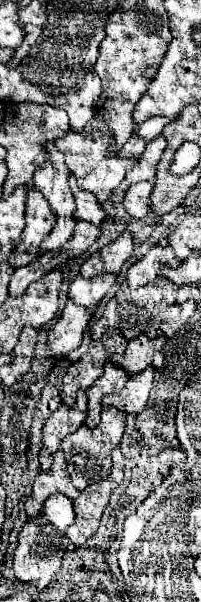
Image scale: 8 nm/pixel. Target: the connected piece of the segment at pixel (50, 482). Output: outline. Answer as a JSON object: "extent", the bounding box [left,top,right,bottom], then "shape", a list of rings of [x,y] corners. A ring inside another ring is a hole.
{"extent":[24,451,80,517],"shape":[[[60,451],[54,455],[54,461],[56,461],[54,467],[52,467],[48,473],[42,471],[42,473],[36,477],[34,485],[32,485],[32,495],[30,495],[30,499],[24,503],[24,511],[26,511],[28,517],[37,517],[48,495],[52,495],[52,493],[64,493],[64,495],[68,495],[70,499],[74,499],[74,497],[80,493],[80,491],[74,489],[70,477],[68,477],[68,471],[66,471],[66,467],[64,467],[64,463],[60,463],[60,461],[64,461],[64,457],[62,457]]]}

